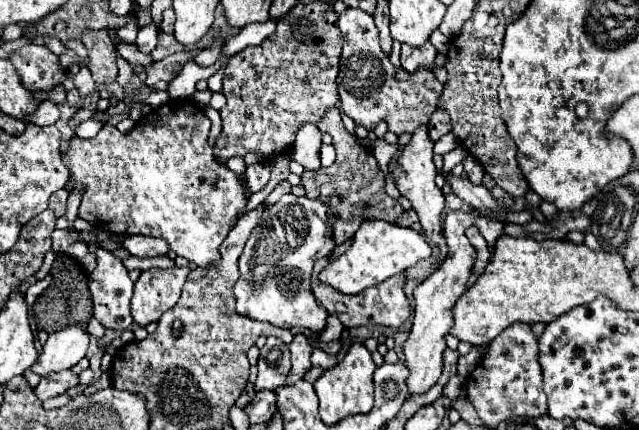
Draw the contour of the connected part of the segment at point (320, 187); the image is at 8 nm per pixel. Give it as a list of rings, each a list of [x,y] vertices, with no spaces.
[[[330,106],[316,126],[320,132],[328,132],[334,138],[332,146],[336,148],[336,162],[330,168],[304,170],[304,174],[300,176],[300,186],[306,190],[308,198],[320,198],[322,202],[328,202],[328,214],[332,214],[332,236],[336,238],[336,246],[350,240],[364,220],[396,222],[396,218],[402,214],[402,206],[398,204],[398,200],[386,194],[384,172],[378,168],[374,154],[344,128],[338,108]]]

